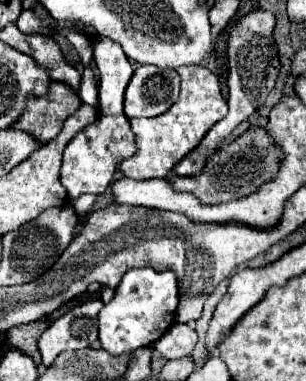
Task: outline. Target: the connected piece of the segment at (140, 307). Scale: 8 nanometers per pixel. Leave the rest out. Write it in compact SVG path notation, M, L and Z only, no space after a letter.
M153 268L129 270L115 290L115 296L99 312L99 342L101 348L113 356L131 354L141 346L153 344L175 322L175 308L179 302L177 280L171 270L155 272Z

